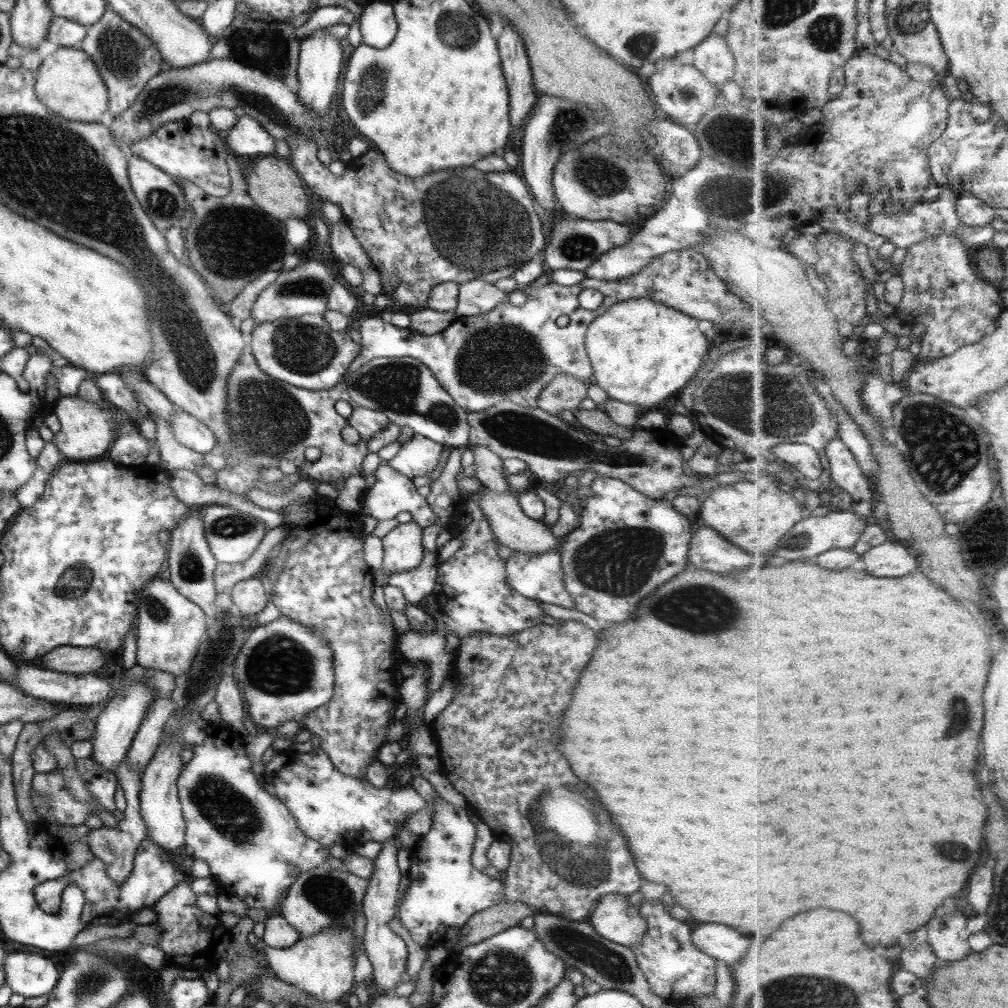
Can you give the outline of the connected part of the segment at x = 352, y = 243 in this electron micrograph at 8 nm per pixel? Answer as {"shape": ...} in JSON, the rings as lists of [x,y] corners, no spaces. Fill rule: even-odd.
{"shape":[[[343,218],[329,227],[328,245],[331,252],[343,266],[351,265],[359,269],[361,275],[372,267],[368,254],[363,250],[352,230]]]}

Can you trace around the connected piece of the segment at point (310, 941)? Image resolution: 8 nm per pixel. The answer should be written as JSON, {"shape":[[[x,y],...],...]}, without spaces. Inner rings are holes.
{"shape":[[[338,926],[338,928],[326,928],[315,936],[298,939],[289,948],[271,948],[262,942],[262,938],[257,938],[257,945],[266,956],[268,971],[279,980],[306,991],[306,994],[317,1002],[337,1003],[355,983],[352,954],[355,949],[362,948],[362,945],[361,942],[356,944],[352,940],[353,935],[352,928]]]}

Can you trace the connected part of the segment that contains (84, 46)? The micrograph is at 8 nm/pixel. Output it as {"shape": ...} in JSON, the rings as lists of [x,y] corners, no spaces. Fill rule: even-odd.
{"shape":[[[107,4],[97,22],[90,24],[85,36],[77,44],[95,65],[95,70],[102,78],[107,91],[107,110],[111,117],[119,116],[127,110],[141,92],[141,89],[160,72],[159,63],[162,56],[152,40],[149,40],[139,29],[124,21]]]}

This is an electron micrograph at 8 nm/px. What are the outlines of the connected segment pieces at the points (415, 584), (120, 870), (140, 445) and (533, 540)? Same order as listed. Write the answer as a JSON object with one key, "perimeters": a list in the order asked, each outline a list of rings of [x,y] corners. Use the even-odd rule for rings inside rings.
{"perimeters":[[[[437,519],[436,524],[422,528],[422,557],[419,564],[411,570],[399,571],[389,575],[387,583],[398,588],[406,602],[418,606],[421,598],[426,598],[432,592],[435,583],[437,562],[437,547],[435,538],[441,531]]],[[[124,759],[122,764],[117,768],[114,768],[113,774],[118,776],[124,792],[126,805],[122,812],[123,817],[119,819],[116,828],[108,832],[103,832],[100,825],[93,824],[83,838],[83,841],[90,848],[94,858],[98,858],[104,864],[105,875],[107,875],[113,883],[121,885],[121,883],[127,879],[127,876],[129,876],[134,866],[133,862],[136,848],[139,847],[139,843],[146,838],[146,834],[143,819],[138,811],[141,774],[138,774],[136,770],[131,770],[126,763],[126,759]]],[[[131,431],[115,437],[105,458],[119,466],[134,466],[145,464],[148,453],[148,440],[137,431]]],[[[479,487],[478,505],[482,515],[487,519],[487,524],[495,537],[495,541],[507,546],[513,551],[524,553],[540,553],[556,550],[560,539],[551,535],[549,526],[543,522],[530,519],[521,509],[515,492],[507,490],[502,493],[490,491],[488,488]]]]}

